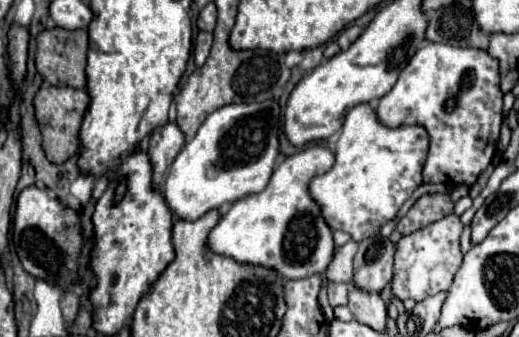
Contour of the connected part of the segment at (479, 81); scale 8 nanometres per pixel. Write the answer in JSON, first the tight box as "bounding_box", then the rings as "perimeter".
{"bounding_box":[376,42,502,186],"perimeter":[[[428,42],[424,48],[416,50],[416,54],[410,58],[408,66],[400,72],[394,88],[380,98],[376,106],[376,116],[388,128],[412,126],[412,124],[424,126],[424,130],[430,136],[430,148],[422,168],[422,178],[426,184],[442,182],[446,186],[458,186],[458,184],[472,186],[478,174],[488,168],[500,136],[502,90],[500,90],[498,60],[490,58],[490,54],[484,50],[454,48],[450,44]]]}

